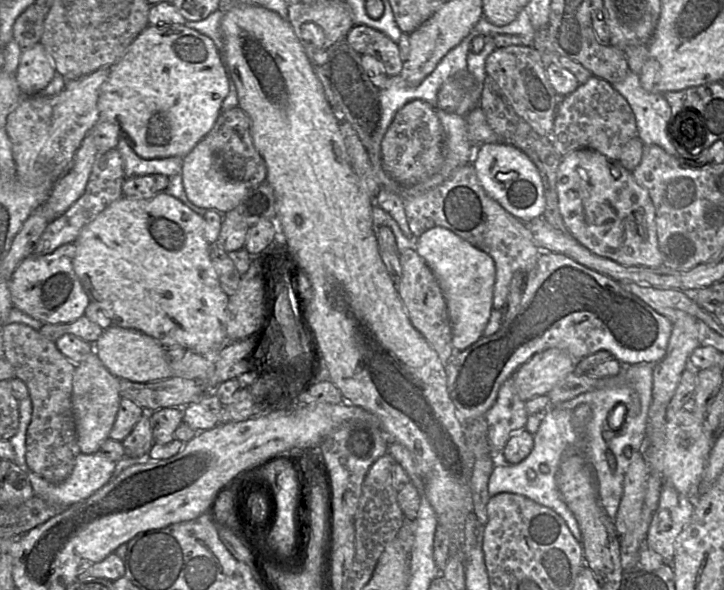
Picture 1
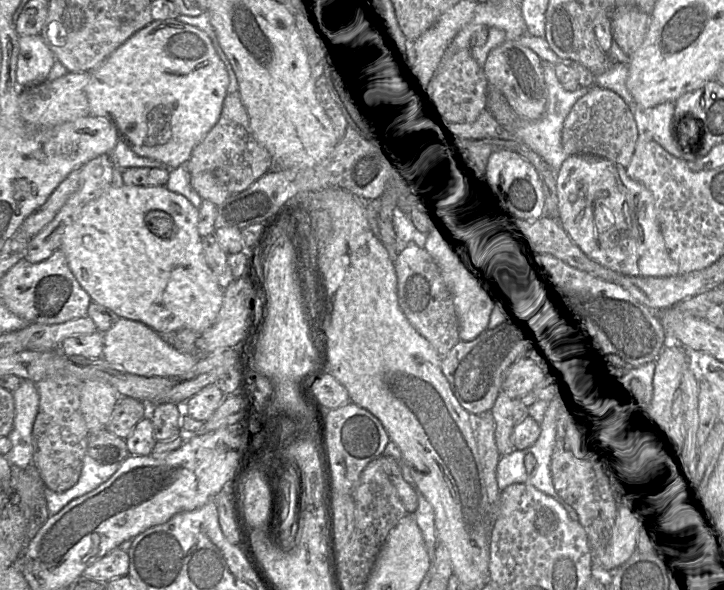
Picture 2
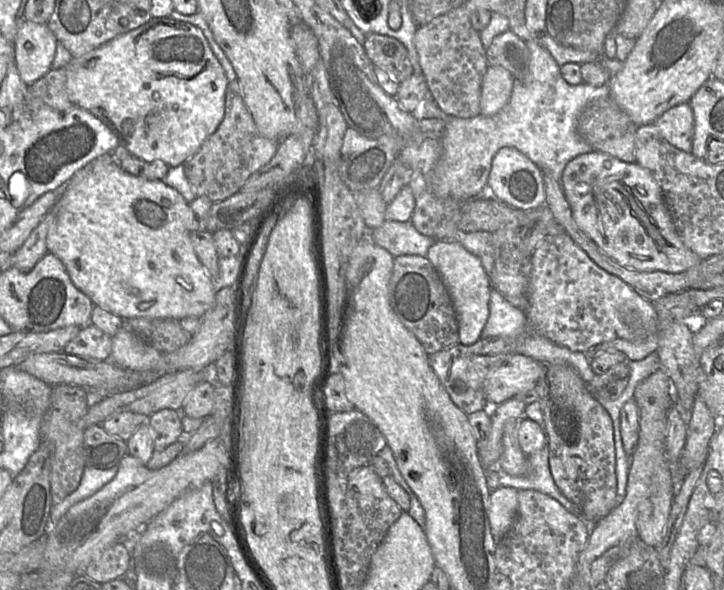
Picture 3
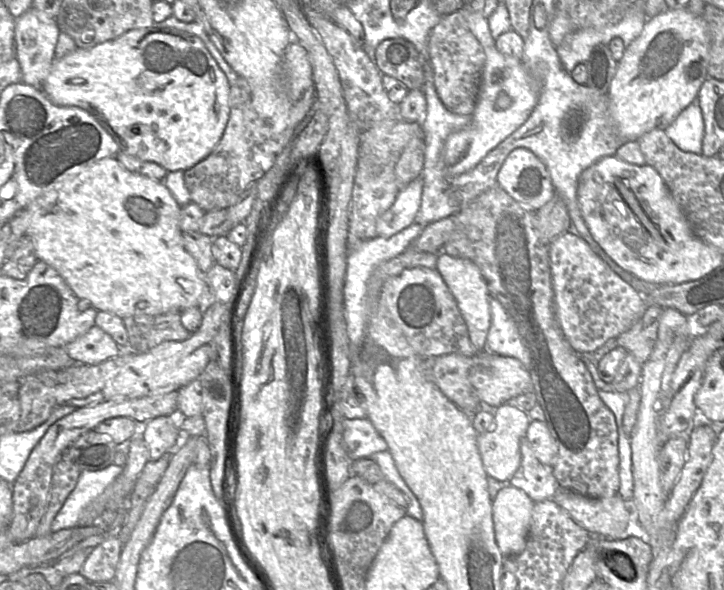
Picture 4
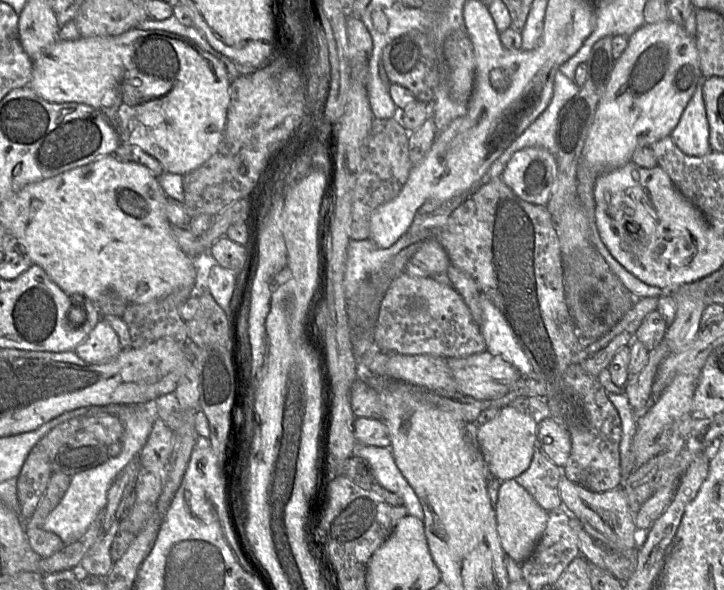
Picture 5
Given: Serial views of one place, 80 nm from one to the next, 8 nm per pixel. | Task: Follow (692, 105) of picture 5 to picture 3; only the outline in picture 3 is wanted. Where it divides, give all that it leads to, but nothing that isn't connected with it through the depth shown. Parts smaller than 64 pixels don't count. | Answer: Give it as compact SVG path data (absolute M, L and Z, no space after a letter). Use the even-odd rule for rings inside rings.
M688 103L670 108L658 117L653 125L672 146L684 152L691 152L694 117L693 110Z

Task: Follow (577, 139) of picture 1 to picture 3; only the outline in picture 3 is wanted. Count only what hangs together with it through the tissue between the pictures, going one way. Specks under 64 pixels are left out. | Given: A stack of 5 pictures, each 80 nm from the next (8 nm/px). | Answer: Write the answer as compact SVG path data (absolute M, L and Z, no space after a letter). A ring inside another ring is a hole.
M611 97L588 103L579 113L577 132L594 151L609 154L623 162L635 163L635 135L637 126Z

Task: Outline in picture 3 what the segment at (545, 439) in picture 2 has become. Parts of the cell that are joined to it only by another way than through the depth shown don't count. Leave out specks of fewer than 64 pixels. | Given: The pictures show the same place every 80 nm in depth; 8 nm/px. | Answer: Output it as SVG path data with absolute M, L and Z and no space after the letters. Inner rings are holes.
M545 445L540 451L528 455L528 471L523 476L511 476L499 469L499 484L501 487L513 487L537 490L560 502L565 497L556 486L549 465L549 448Z

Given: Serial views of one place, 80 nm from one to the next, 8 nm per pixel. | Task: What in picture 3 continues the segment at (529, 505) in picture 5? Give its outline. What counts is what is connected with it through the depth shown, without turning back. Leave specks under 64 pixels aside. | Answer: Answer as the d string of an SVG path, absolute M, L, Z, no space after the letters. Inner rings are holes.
M500 487L491 492L489 500L489 523L495 541L500 540L513 525L517 506L518 490Z

